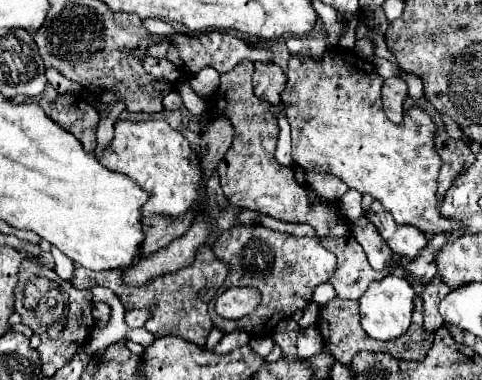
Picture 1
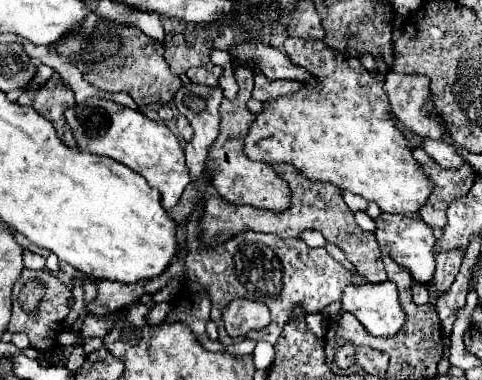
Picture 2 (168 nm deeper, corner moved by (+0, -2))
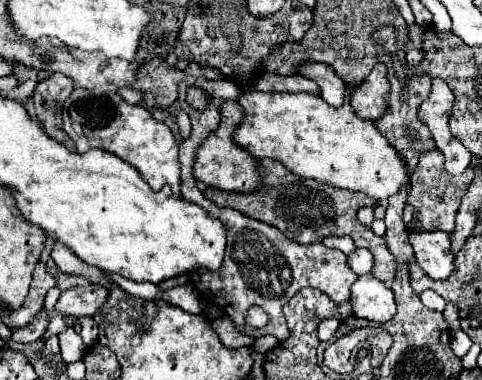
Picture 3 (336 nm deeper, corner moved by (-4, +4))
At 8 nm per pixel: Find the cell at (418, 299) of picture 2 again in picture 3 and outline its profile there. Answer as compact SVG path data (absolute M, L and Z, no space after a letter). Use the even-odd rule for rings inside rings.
M433 290L423 292L423 294L421 294L421 302L423 302L427 308L439 310L439 312L443 312L443 308L445 308L445 300L443 300L437 292L433 292Z

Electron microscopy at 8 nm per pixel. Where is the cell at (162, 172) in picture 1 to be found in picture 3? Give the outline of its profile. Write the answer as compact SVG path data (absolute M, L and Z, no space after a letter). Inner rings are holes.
M75 88L63 104L63 128L73 136L77 152L103 148L133 164L153 190L161 190L161 186L169 184L173 194L181 196L179 144L169 126L157 122L141 104L131 106L113 92L103 92L99 96L95 90Z

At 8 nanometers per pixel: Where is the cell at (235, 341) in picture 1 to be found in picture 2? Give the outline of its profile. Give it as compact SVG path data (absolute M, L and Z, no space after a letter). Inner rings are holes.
M243 338L241 342L237 342L237 344L229 346L229 348L227 348L227 352L229 352L229 354L253 354L253 350L255 350L255 344L257 344L257 340Z

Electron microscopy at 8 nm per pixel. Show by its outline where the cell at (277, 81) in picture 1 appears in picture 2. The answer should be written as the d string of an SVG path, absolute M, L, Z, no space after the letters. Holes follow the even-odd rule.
M255 74L255 88L253 88L253 98L267 102L285 94L299 92L303 88L301 82L297 80L269 80L263 74Z

